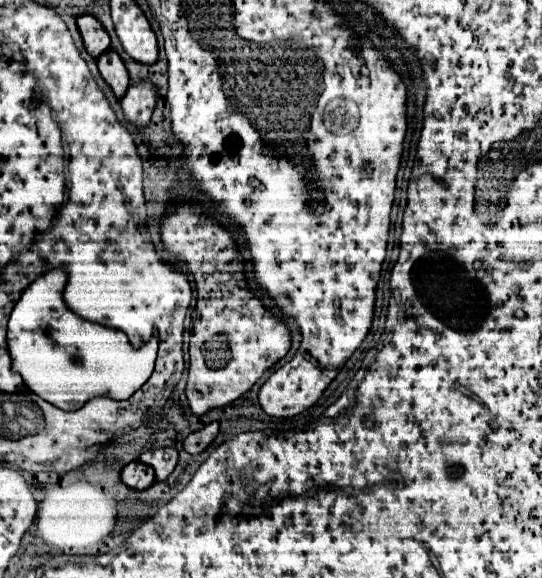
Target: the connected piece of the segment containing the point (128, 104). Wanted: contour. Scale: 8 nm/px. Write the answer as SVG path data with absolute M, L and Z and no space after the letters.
M139 82L139 84L129 86L125 96L121 98L121 108L123 108L125 118L133 126L145 128L149 124L149 120L151 120L155 100L157 100L157 88L153 84Z

